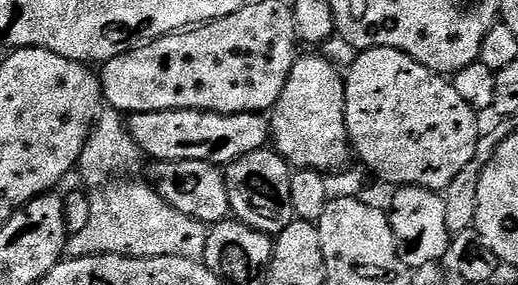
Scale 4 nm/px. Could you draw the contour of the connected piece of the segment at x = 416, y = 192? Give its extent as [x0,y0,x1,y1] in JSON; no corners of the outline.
[387,186,451,269]

